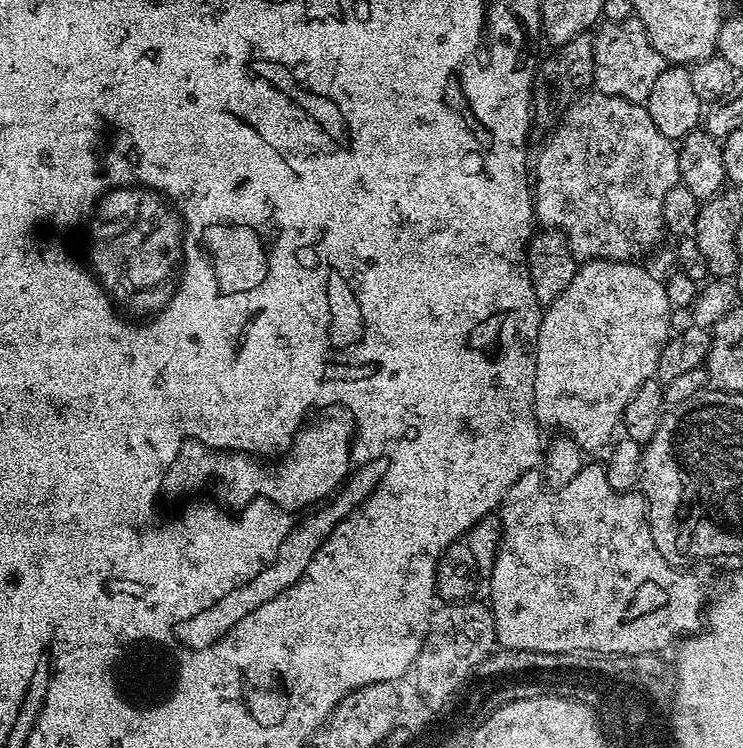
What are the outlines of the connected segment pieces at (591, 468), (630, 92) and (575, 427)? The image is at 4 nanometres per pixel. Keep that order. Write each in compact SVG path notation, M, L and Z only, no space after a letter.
M585 463L580 469L577 476L570 482L566 482L560 488L551 488L545 483L539 475L529 474L524 476L518 482L514 482L514 486L510 486L510 490L504 496L504 502L498 509L500 517L500 549L498 550L498 558L496 559L497 580L494 582L494 591L496 591L497 605L497 624L499 625L500 639L505 644L511 644L514 648L539 649L548 652L564 652L564 648L600 648L600 652L644 652L644 648L660 648L660 644L668 644L668 640L672 640L672 636L676 636L676 632L686 632L696 626L697 613L700 607L700 587L701 581L696 581L688 570L682 570L679 576L676 573L679 567L670 562L666 562L666 558L662 558L662 554L658 554L658 546L654 546L654 538L650 534L650 526L648 525L648 502L644 499L639 491L619 492L614 490L614 486L610 486L610 482L606 482L606 474L604 473L605 465Z
M635 18L623 20L615 28L605 29L602 36L594 38L594 74L592 83L595 91L626 98L635 104L644 104L654 90L654 82L666 66L662 54L654 50L642 22Z
M627 260L581 263L574 278L570 278L570 286L543 309L540 318L532 403L536 418L545 429L561 428L560 432L581 450L600 448L617 435L615 432L621 427L626 406L637 390L656 376L658 358L674 332L674 307L667 297L665 281L651 276L642 265Z

